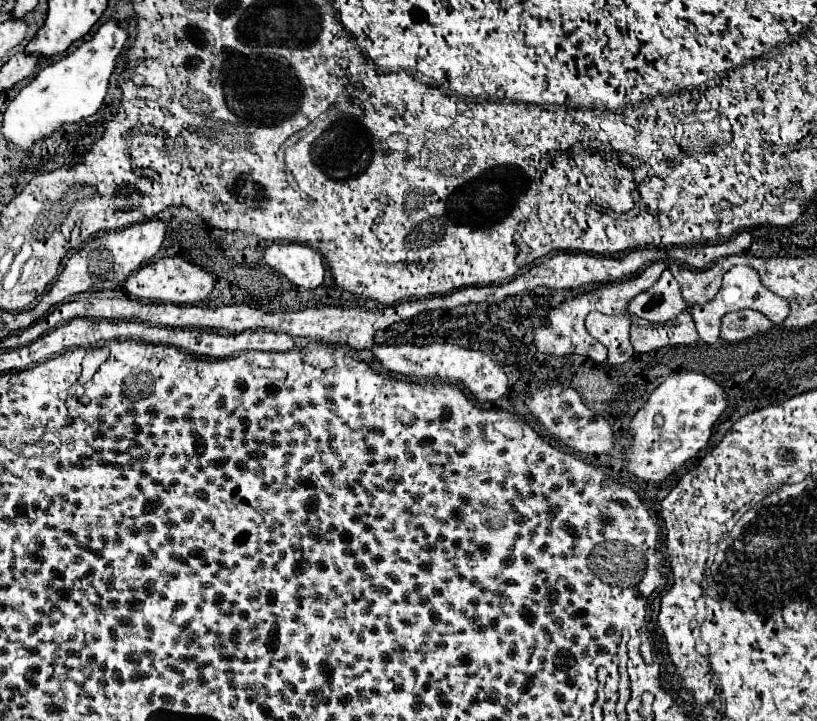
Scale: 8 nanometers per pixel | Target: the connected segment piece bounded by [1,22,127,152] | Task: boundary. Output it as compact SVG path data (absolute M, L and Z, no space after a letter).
M105 22L97 34L81 44L73 54L43 68L27 86L23 86L11 100L3 114L1 134L11 148L29 152L35 142L53 136L65 124L79 122L93 116L107 94L109 76L115 68L115 58L127 42L127 32L115 22Z

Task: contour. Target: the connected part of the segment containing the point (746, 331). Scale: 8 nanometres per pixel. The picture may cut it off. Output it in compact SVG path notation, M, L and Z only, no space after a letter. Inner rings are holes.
M757 310L729 312L723 316L723 322L721 322L721 338L727 342L737 342L753 334L767 332L771 326L773 326L771 320Z

